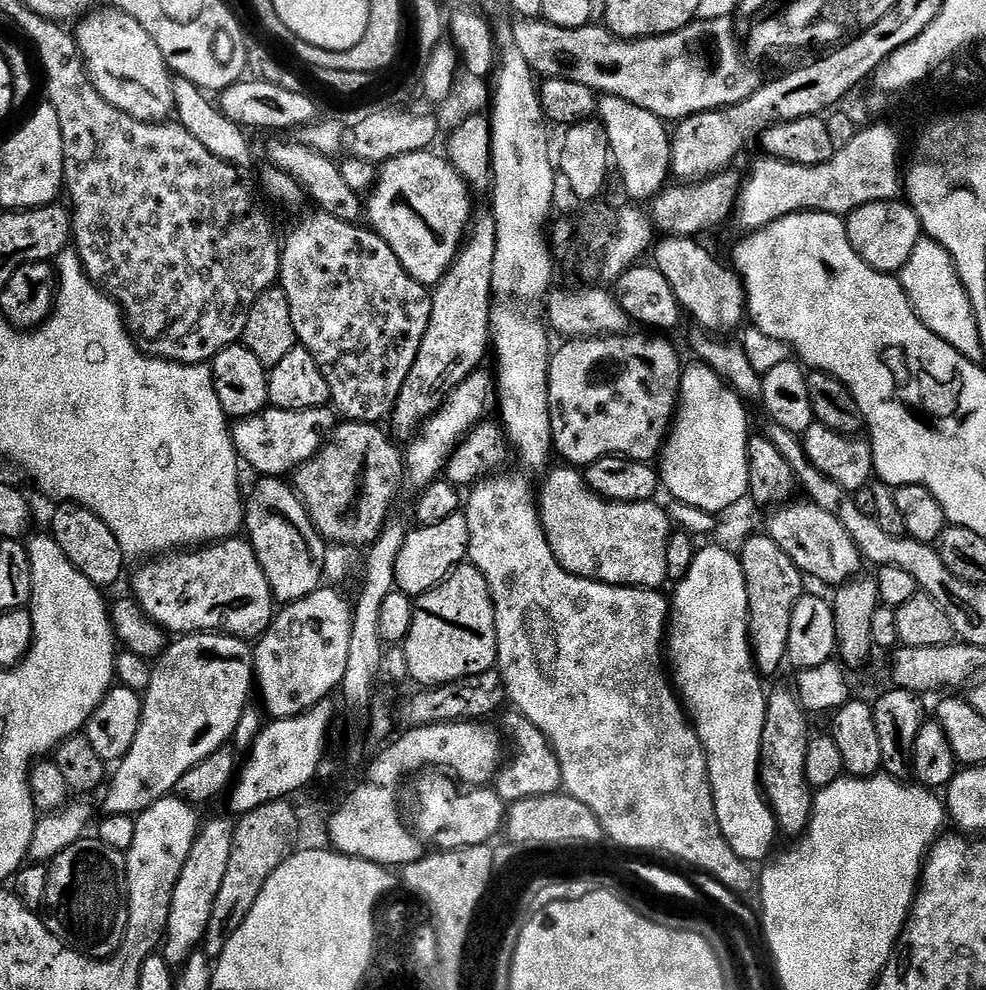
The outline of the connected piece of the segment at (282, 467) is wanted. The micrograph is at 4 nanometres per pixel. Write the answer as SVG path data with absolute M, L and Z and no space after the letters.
M269 406L257 416L241 419L237 423L240 425L231 429L232 445L247 467L249 464L254 471L260 472L256 474L280 478L305 464L320 449L334 427L332 416L333 409L328 406L297 412Z

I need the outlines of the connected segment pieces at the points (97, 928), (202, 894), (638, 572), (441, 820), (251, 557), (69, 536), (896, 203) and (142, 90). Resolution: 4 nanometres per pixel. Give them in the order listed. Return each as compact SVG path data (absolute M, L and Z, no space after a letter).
M81 838L57 854L48 869L48 885L42 909L49 930L70 948L94 960L115 956L128 929L128 875L125 853L106 846L98 838Z
M230 819L212 820L203 825L196 836L194 846L186 858L186 866L182 866L182 874L174 886L174 898L170 902L170 918L168 931L162 944L162 955L169 964L180 966L188 957L197 951L196 948L205 943L210 926L210 914L214 908L214 898L222 886L222 878L226 874L226 866L230 860L232 835L236 825Z
M560 467L564 468L554 469L545 478L544 485L538 488L540 524L544 527L548 545L558 563L570 574L587 580L597 580L603 584L618 584L630 588L659 589L660 583L668 580L666 550L668 538L674 532L674 524L669 519L667 511L663 507L659 508L652 500L631 502L606 500L585 484L583 475L575 467Z
M432 770L417 775L415 780L414 832L421 841L433 840L437 849L451 850L487 844L495 841L494 838L499 832L501 835L506 824L506 802L500 797L499 792L488 786L480 786L475 790L464 790L464 793L460 793L461 789L455 779L444 774L437 774Z
M229 538L199 550L177 550L149 559L137 568L131 595L165 633L222 632L256 638L274 619L272 587L247 539Z
M64 502L52 512L50 535L62 550L62 554L66 554L68 561L86 578L90 578L90 582L97 588L108 590L111 584L119 582L120 575L124 572L124 564L126 565L126 557L118 546L118 538L110 534L110 526L106 526L102 518L98 518L81 504Z
M900 198L858 206L848 213L846 223L850 246L879 272L899 273L914 252L914 246L922 239L922 222L918 214L911 204Z
M111 6L96 10L80 16L74 28L84 69L98 94L102 94L110 106L139 120L155 121L159 112L172 108L173 77L167 59L162 50L158 50L154 38L150 38L130 14Z

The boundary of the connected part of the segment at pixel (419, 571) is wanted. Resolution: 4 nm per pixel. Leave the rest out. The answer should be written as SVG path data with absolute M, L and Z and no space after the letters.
M457 514L437 524L425 524L413 529L412 533L409 531L405 535L404 545L396 559L396 588L415 598L441 584L456 565L465 563L468 555L468 518L467 515Z

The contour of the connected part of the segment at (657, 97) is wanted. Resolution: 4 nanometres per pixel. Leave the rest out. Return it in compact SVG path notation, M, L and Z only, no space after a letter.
M528 18L513 30L511 39L518 50L522 50L522 58L526 58L537 77L553 76L566 78L570 82L582 82L582 86L590 86L598 94L618 95L627 102L636 103L665 122L679 122L697 112L711 112L714 108L725 107L733 99L731 90L720 88L719 78L712 76L712 64L703 60L704 48L696 44L696 36L691 27L680 28L668 36L645 36L639 40L621 40L608 31L607 27L596 27L559 28L543 18Z

